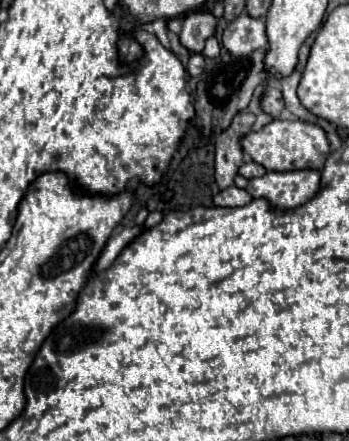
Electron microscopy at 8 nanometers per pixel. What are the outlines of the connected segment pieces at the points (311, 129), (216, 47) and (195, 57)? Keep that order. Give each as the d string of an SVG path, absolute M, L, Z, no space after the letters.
M271 120L259 132L249 132L241 140L243 150L265 170L321 170L329 156L329 140L319 124L301 120Z
M212 36L209 39L207 39L203 55L208 58L216 58L219 56L221 52L221 44L219 40L216 38L216 36Z
M191 54L189 62L187 62L187 72L189 72L191 76L199 76L201 70L203 70L203 66L205 66L203 56L201 56L201 54Z

